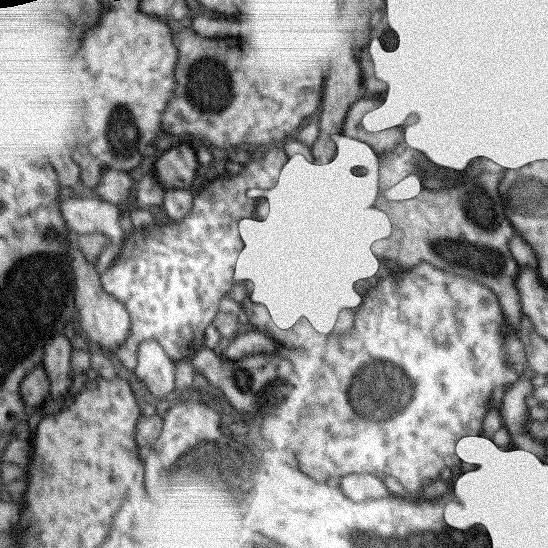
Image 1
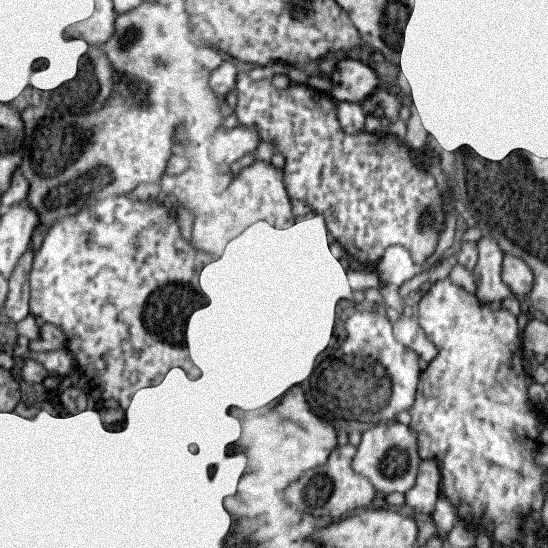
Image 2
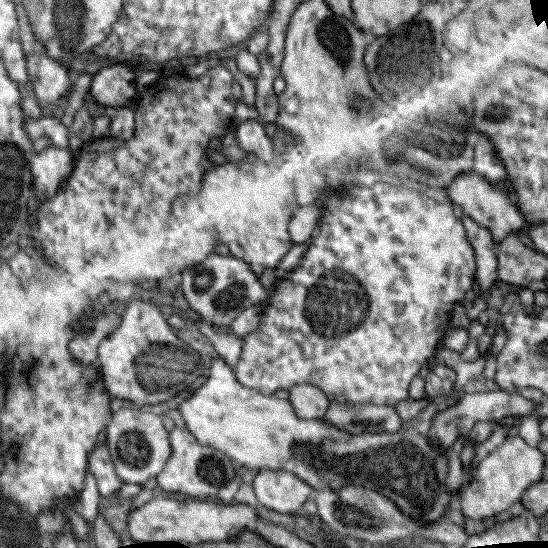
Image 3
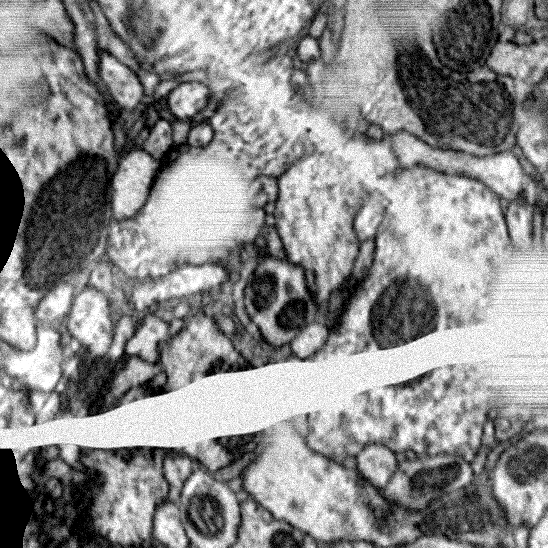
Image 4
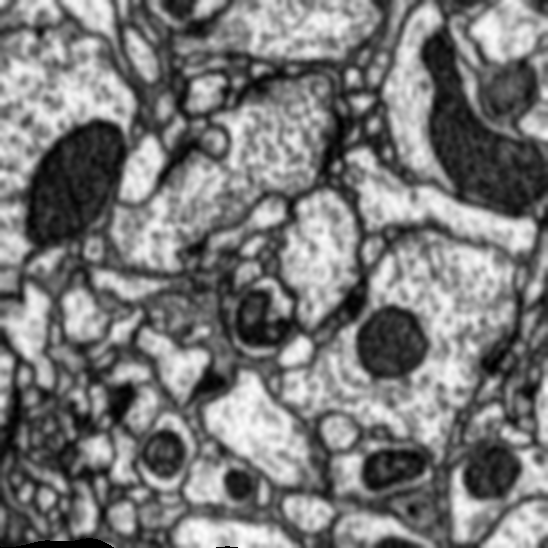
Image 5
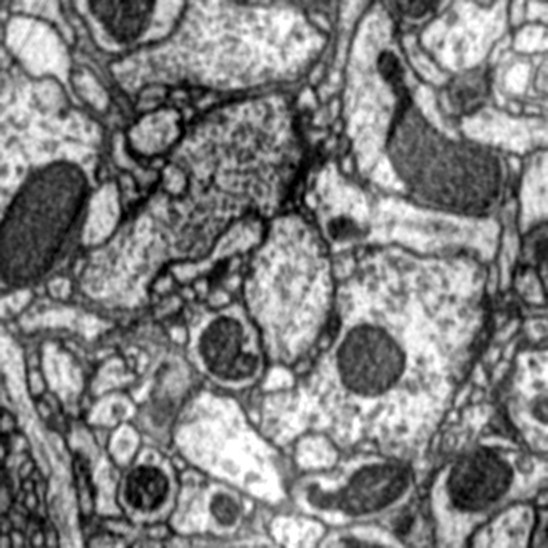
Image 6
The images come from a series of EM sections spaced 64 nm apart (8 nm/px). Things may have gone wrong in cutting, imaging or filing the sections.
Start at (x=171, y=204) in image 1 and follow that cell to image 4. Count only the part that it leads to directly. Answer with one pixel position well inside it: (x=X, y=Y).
(x=201, y=136)

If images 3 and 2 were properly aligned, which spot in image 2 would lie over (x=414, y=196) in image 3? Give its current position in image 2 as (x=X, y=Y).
(x=87, y=214)

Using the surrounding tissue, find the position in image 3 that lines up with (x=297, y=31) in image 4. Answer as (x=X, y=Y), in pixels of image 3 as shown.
(x=237, y=42)

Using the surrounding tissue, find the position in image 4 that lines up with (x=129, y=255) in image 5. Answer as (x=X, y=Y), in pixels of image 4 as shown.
(x=131, y=270)

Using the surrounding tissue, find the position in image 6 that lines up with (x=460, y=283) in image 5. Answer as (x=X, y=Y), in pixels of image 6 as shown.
(x=431, y=295)

